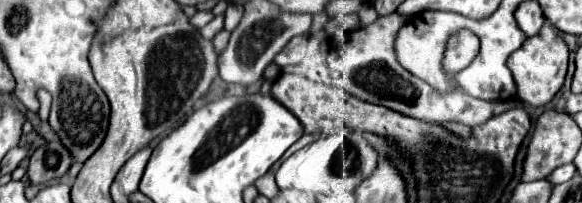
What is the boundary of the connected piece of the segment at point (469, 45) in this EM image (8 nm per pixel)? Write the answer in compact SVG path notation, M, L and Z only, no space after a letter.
M467 29L453 35L447 43L443 58L443 68L447 74L455 74L457 68L467 68L479 54L480 41Z

